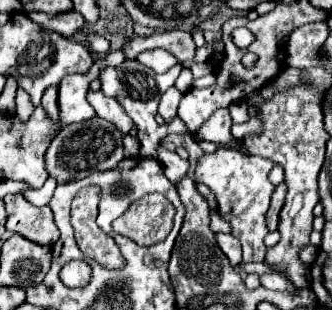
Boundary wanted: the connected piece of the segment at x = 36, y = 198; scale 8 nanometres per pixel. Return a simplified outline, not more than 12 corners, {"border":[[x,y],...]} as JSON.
{"border":[[49,177],[41,188],[21,194],[34,206],[49,205],[56,187]]}

